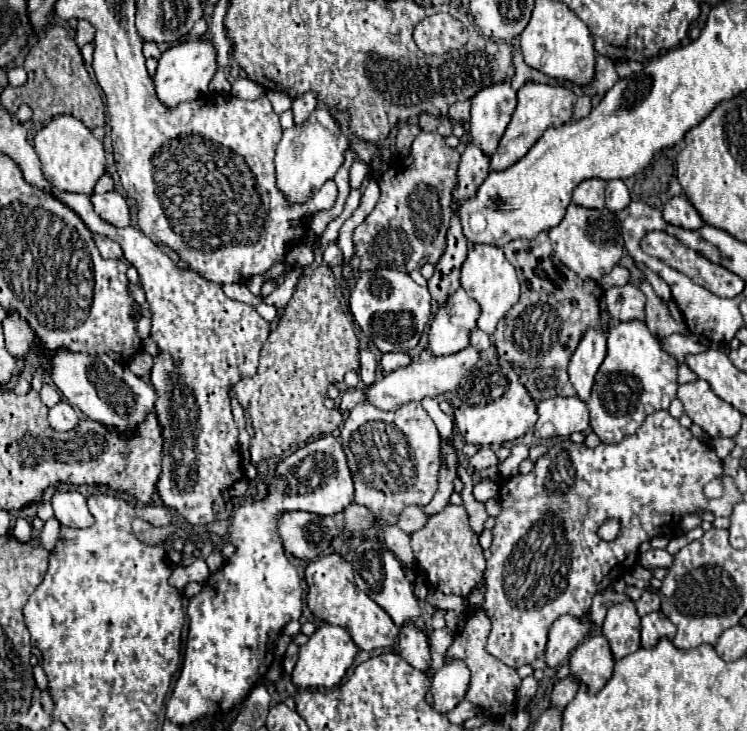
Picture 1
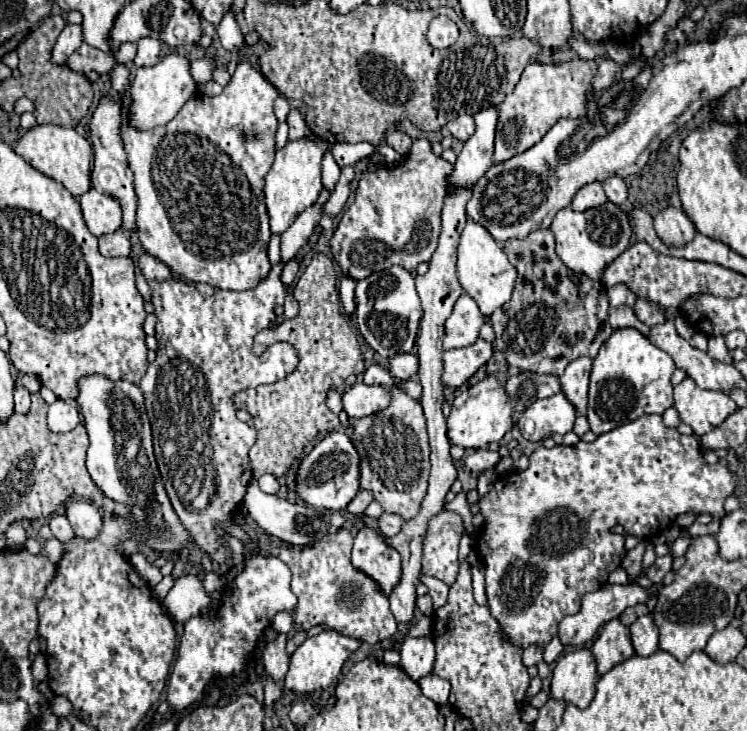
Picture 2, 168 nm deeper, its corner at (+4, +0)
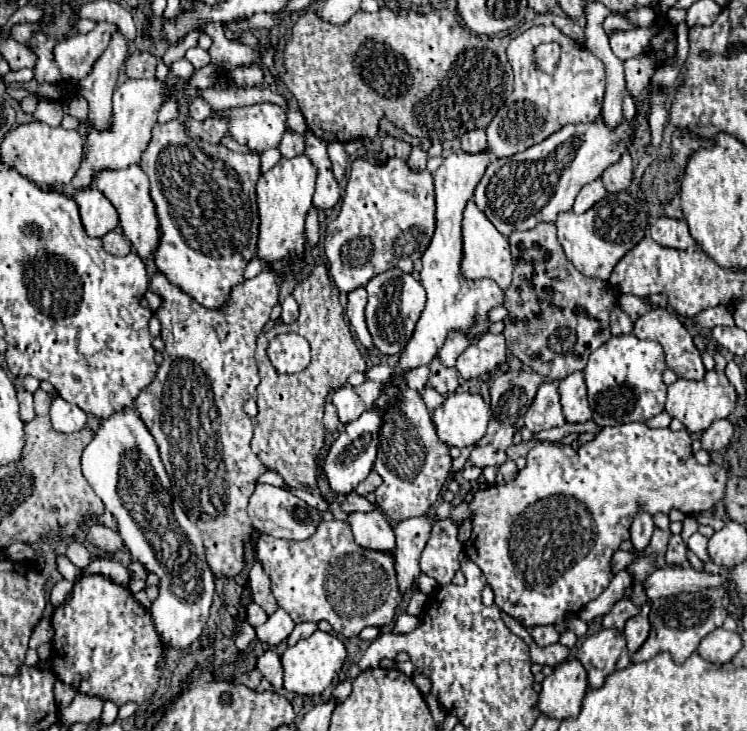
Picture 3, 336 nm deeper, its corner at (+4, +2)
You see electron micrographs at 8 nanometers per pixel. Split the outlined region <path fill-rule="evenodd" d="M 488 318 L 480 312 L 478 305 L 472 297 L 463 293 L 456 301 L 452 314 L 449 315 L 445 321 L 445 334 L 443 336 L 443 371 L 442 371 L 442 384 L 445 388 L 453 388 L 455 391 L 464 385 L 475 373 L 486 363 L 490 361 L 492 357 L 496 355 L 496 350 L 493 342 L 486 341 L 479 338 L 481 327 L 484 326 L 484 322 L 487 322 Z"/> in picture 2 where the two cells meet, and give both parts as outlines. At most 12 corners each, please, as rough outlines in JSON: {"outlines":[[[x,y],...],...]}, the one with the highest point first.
{"outlines":[[[463,293],[445,321],[443,349],[474,345],[488,318]],[[493,342],[444,350],[442,384],[455,391],[496,355]]]}

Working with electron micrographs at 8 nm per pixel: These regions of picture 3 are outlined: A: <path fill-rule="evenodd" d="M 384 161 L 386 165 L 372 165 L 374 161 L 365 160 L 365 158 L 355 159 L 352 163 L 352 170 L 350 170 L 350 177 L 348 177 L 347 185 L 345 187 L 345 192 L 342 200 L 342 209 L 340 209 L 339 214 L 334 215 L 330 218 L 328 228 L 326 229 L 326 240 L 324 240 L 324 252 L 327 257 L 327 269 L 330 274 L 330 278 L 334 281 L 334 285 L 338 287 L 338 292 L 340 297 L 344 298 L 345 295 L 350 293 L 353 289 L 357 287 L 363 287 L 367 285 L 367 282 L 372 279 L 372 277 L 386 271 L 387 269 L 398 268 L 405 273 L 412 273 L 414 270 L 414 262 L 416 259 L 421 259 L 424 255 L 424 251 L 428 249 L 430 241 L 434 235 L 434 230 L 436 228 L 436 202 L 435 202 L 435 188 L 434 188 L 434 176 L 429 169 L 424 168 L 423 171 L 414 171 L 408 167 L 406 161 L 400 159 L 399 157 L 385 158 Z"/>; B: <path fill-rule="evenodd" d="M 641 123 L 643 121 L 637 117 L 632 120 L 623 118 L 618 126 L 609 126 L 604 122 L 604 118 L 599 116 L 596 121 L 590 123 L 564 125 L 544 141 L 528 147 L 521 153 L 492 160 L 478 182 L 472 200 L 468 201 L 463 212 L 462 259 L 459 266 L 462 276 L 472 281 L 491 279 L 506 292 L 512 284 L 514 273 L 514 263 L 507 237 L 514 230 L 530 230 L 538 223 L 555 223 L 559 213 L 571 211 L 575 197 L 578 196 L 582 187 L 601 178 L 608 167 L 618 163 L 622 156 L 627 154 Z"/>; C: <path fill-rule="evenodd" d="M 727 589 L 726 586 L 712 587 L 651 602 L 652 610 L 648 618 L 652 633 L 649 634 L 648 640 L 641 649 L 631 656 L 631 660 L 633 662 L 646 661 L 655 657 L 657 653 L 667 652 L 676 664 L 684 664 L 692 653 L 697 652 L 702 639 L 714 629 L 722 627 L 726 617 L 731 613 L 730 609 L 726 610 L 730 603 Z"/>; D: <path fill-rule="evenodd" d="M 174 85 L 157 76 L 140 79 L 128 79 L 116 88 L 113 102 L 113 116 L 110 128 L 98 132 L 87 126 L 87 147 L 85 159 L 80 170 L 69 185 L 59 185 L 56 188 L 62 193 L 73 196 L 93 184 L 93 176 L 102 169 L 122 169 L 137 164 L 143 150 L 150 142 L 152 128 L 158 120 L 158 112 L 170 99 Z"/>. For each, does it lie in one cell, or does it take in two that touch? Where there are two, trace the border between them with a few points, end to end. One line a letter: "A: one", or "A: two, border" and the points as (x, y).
A: one
B: two, border (473, 199), (477, 208), (506, 237)
C: one
D: one

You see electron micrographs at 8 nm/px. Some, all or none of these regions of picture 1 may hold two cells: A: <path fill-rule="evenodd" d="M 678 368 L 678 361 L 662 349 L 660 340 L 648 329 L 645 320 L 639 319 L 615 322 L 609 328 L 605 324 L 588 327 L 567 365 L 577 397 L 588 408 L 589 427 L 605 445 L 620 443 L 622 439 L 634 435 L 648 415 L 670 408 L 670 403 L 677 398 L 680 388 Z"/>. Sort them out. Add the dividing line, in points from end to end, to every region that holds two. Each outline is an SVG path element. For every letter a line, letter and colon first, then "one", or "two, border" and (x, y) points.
A: two, border (609, 328), (606, 334), (606, 354), (595, 372), (591, 393), (585, 401)

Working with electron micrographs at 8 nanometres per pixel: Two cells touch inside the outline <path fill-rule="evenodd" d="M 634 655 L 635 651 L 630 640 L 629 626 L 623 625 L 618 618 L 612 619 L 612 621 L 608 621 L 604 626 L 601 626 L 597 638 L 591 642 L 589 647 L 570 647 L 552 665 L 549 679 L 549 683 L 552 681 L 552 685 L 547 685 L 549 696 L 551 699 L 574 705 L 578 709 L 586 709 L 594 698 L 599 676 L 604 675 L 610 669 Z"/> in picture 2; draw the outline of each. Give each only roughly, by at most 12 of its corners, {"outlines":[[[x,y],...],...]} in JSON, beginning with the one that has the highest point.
{"outlines":[[[601,626],[588,648],[599,676],[635,655],[629,626]],[[587,646],[552,665],[551,699],[586,709],[599,675]]]}

